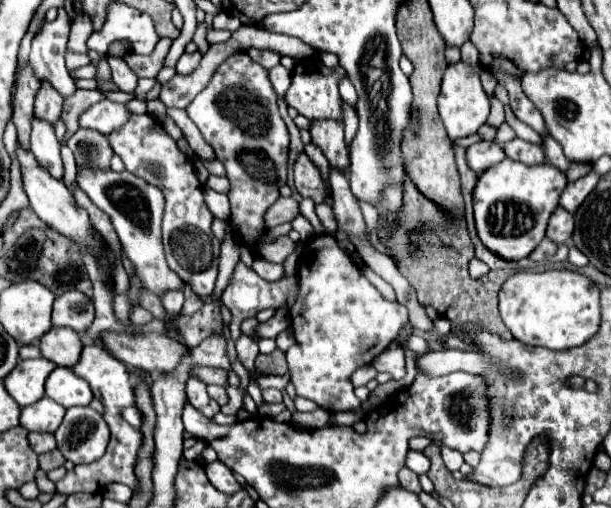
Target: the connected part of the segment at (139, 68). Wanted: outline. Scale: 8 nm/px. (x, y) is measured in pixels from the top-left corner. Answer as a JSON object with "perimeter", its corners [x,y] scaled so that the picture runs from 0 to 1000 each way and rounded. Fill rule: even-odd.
{"perimeter":[[[264,75],[257,83],[257,94],[247,110],[224,110],[224,106],[211,106],[205,114],[205,122],[224,146],[227,154],[255,154],[260,138],[267,134],[267,118],[280,94],[283,79],[277,75]]]}

